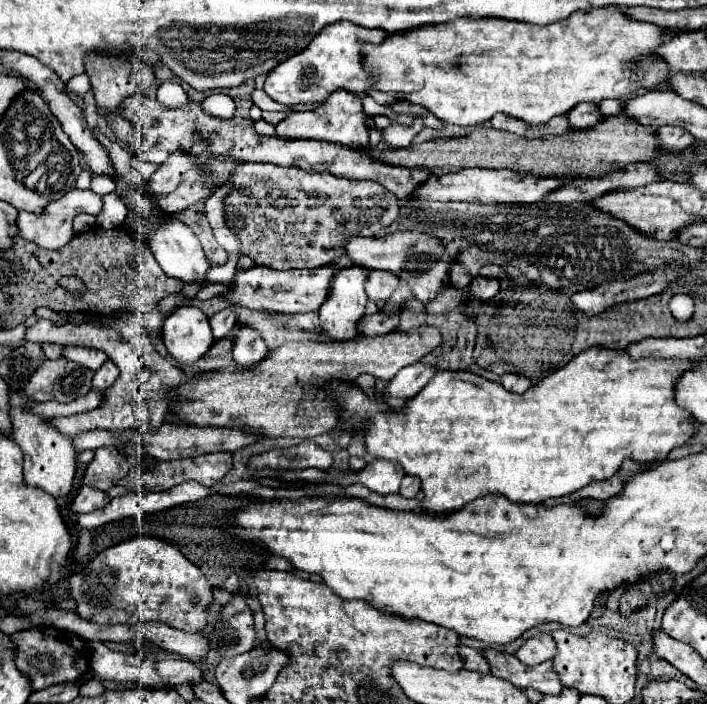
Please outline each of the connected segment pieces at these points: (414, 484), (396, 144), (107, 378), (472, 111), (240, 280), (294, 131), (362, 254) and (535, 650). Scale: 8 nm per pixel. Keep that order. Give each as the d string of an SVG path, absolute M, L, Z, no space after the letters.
M405 476L403 482L401 482L399 494L401 494L403 498L415 498L415 494L419 492L419 488L421 488L421 484L417 482L415 476Z
M415 116L411 126L391 124L389 128L383 130L383 142L391 148L407 148L413 142L413 138L419 134L421 128L425 128L423 116Z
M107 360L93 376L93 388L103 390L109 388L109 384L113 384L113 380L117 380L117 364L113 364L113 360Z
M615 6L595 8L591 12L577 12L575 16L569 16L565 22L553 22L553 24L547 24L547 26L537 26L537 24L519 22L519 20L505 20L505 18L457 18L457 20L453 20L449 24L423 26L423 28L417 28L417 30L409 30L405 34L389 34L385 38L385 42L379 44L379 46L365 46L365 66L377 74L377 82L373 84L373 90L369 90L369 96L373 96L379 104L393 104L395 100L405 98L405 100L409 100L413 104L419 104L419 106L427 108L439 120L445 120L445 122L451 122L451 124L459 124L459 126L483 124L483 122L491 120L497 112L509 114L509 116L525 120L529 124L545 124L551 116L565 114L565 112L569 112L573 106L577 106L581 102L595 102L597 104L597 102L601 102L605 98L627 100L631 94L655 90L661 82L667 82L673 72L669 70L669 66L665 62L661 62L661 58L655 54L655 48L661 46L661 42L665 42L669 36L671 36L671 30L657 28L655 24L649 24L649 22L631 20L629 16L625 16Z
M265 266L237 268L233 286L223 294L223 298L233 306L245 306L249 310L277 312L277 314L305 314L315 312L329 294L329 282L335 270L331 266L321 266L315 270L273 270Z
M333 92L329 100L325 100L321 106L305 112L289 112L281 124L277 124L275 134L281 138L309 138L309 140L325 140L325 142L339 142L349 148L367 148L369 146L369 126L367 126L367 114L363 112L361 98L353 92Z
M393 232L393 234L387 234L383 238L363 238L363 236L351 236L347 242L345 242L345 256L349 256L353 262L361 264L361 266L367 266L369 270L389 270L397 276L401 276L403 280L407 282L415 282L415 298L421 300L423 304L433 300L435 298L435 292L443 286L443 284L449 284L449 254L445 252L441 240L437 240L435 236L431 234L421 234L421 232Z
M539 632L531 638L527 638L523 642L523 646L515 652L515 656L527 664L527 666L535 666L535 664L541 664L545 660L551 660L555 656L555 642L549 634L545 632Z

